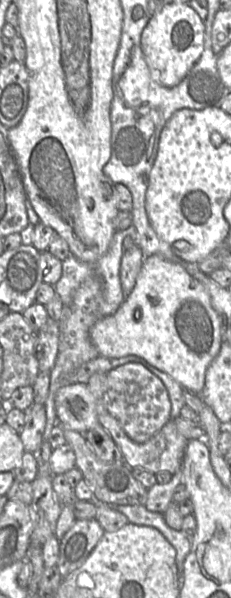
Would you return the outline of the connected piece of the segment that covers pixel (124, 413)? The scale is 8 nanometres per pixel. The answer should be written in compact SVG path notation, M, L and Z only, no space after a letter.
M126 363L107 372L103 399L108 412L137 443L148 441L171 419L171 402L164 383L139 363Z

